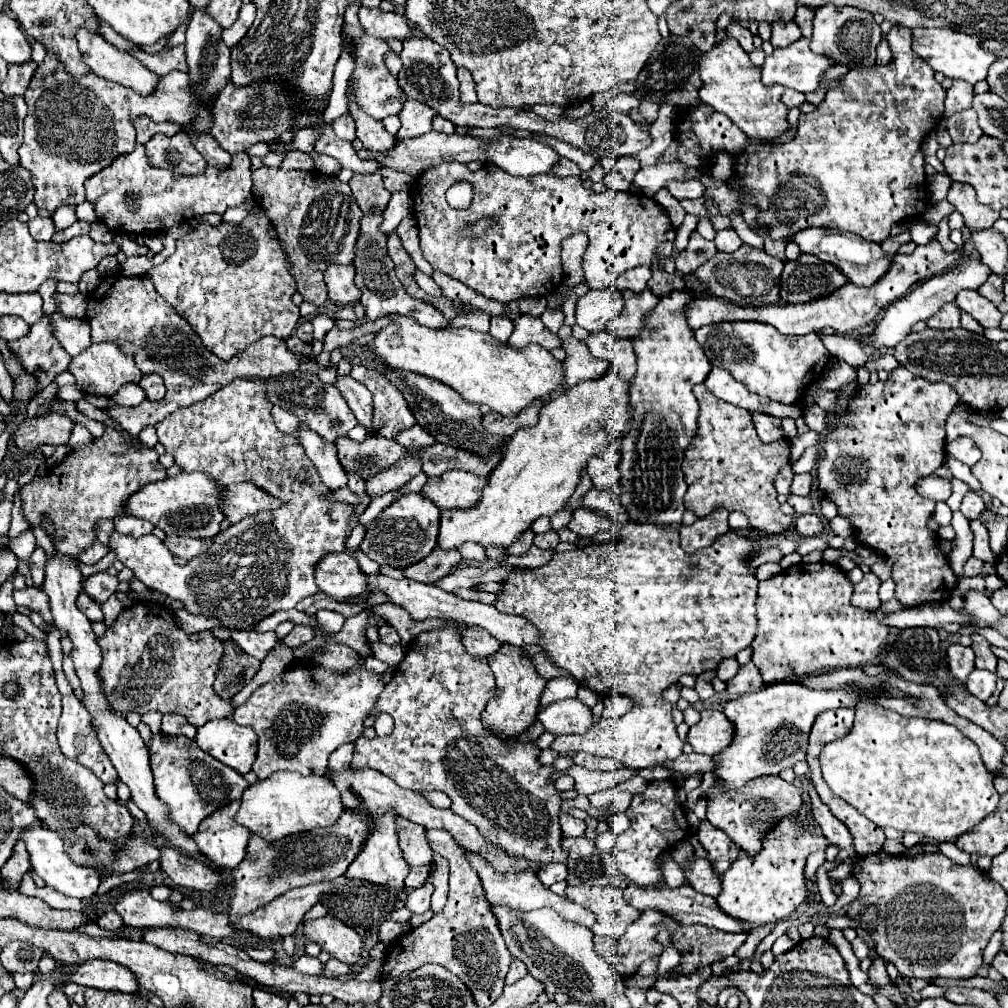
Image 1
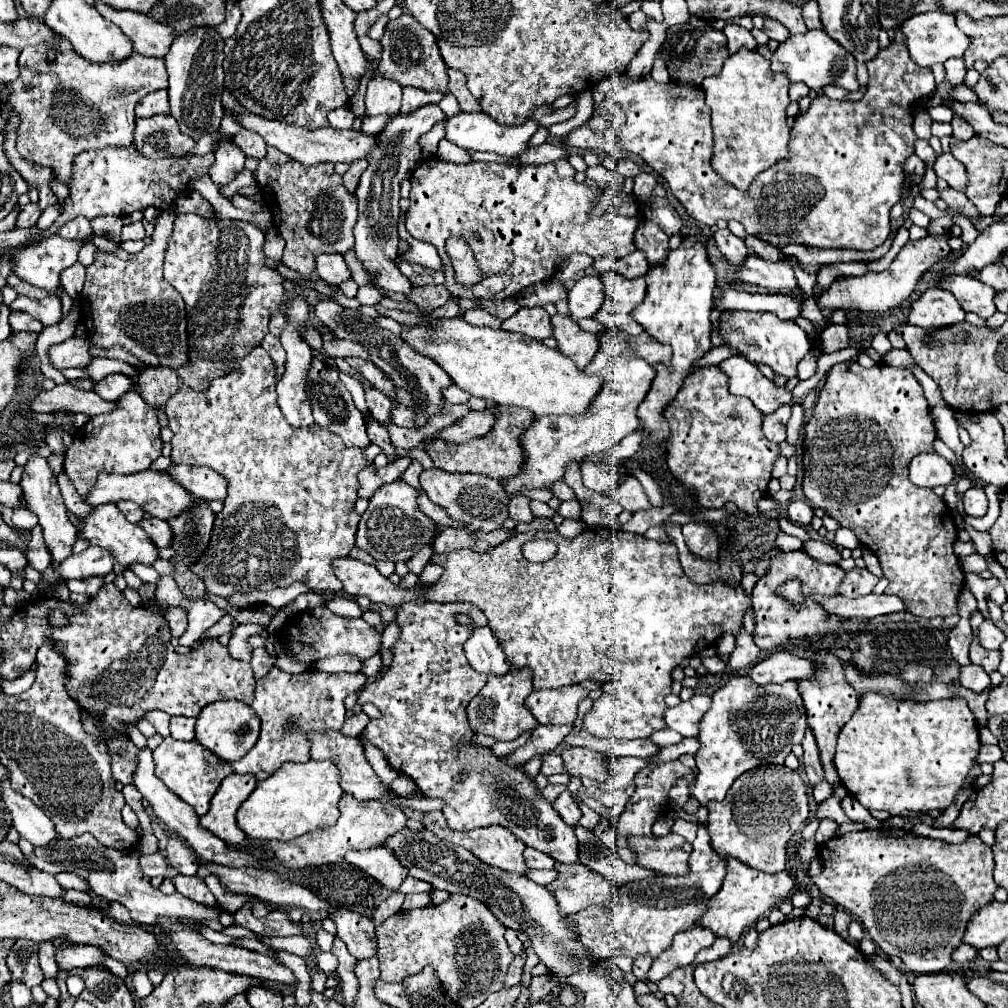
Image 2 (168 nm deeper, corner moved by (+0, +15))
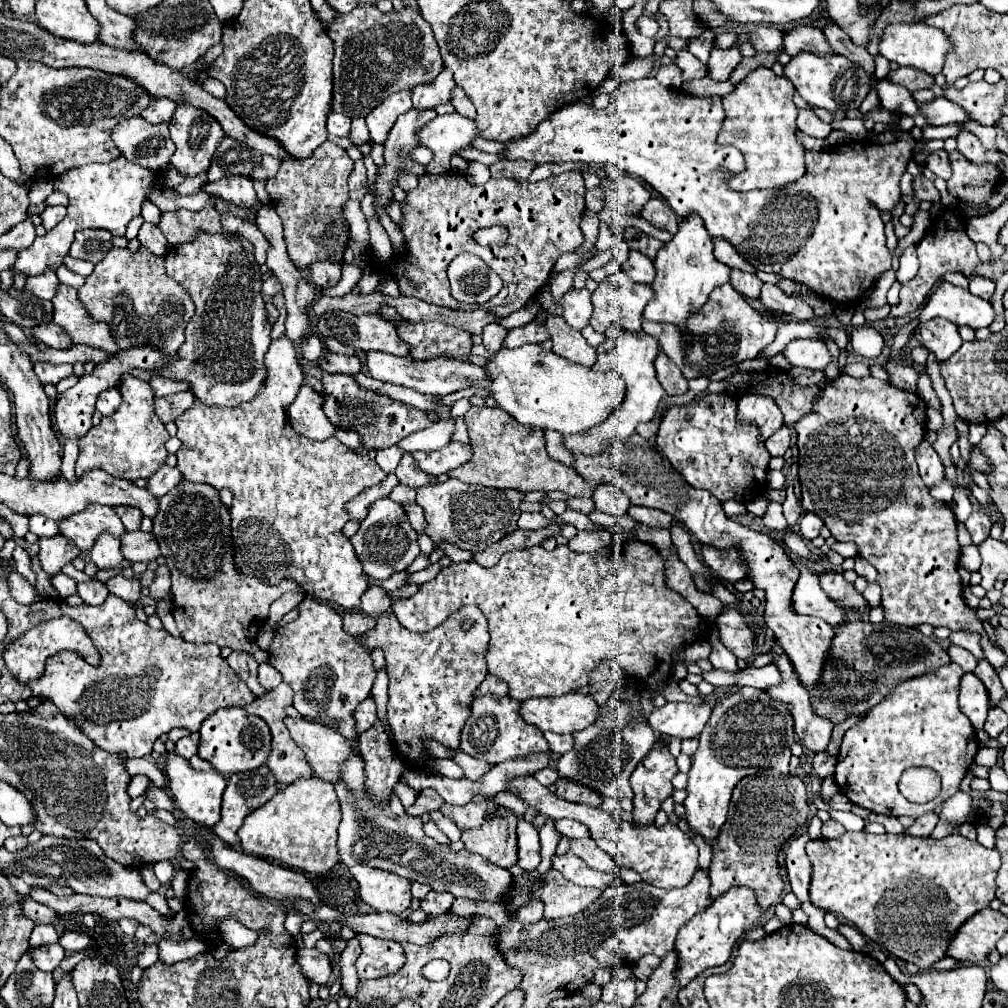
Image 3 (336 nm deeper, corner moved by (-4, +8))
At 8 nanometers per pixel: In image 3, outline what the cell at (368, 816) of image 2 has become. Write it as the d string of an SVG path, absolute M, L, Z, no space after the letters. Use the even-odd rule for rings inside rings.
M376 720L370 730L360 734L358 748L366 762L366 796L370 796L370 800L378 806L388 804L392 788L398 784L406 766L396 758L398 754L390 746L380 720Z

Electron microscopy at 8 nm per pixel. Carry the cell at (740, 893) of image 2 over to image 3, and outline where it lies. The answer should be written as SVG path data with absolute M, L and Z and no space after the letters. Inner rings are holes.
M734 886L722 896L718 896L708 908L698 912L692 920L688 920L680 928L676 940L676 952L680 958L676 976L680 980L680 986L686 986L694 976L698 976L698 972L730 960L738 940L748 930L752 930L752 926L760 920L760 916L764 916L764 908L758 904L756 894L746 886Z

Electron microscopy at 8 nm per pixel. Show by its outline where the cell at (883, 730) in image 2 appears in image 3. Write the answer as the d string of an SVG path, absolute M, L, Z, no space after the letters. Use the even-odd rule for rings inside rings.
M948 664L934 674L906 680L878 706L874 706L862 722L846 732L840 746L834 780L850 802L874 814L920 818L960 790L960 782L980 748L976 730L958 706L962 674L964 672L958 664ZM912 766L928 766L940 774L942 790L936 800L926 804L912 804L904 800L898 790L898 780L902 770Z

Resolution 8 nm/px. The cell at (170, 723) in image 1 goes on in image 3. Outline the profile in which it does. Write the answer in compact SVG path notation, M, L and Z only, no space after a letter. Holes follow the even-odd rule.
M192 732L192 734L184 736L184 738L180 738L176 742L176 752L180 752L182 758L190 760L198 752L198 732Z

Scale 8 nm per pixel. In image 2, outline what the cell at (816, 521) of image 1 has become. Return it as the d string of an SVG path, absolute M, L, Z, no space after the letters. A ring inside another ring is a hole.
M792 501L788 505L788 519L792 523L808 527L812 523L812 517L814 517L814 509L806 501Z

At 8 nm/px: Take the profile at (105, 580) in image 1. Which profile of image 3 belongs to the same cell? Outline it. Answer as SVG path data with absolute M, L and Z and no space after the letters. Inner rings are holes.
M100 536L98 544L92 548L92 562L98 566L98 570L120 568L126 562L120 540L114 540L114 536Z

